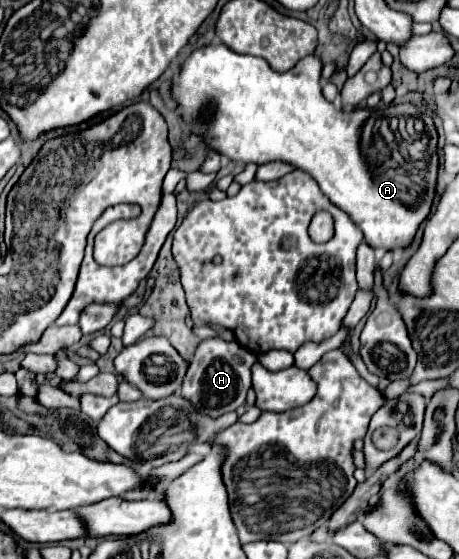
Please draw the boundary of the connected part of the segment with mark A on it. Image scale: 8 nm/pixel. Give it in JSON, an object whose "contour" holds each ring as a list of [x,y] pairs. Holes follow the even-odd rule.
{"contour":[[[210,43],[210,45],[204,45],[200,49],[196,49],[182,65],[180,65],[180,73],[178,77],[172,81],[170,85],[170,95],[172,99],[176,101],[176,107],[178,107],[178,115],[180,119],[190,127],[190,131],[194,135],[198,135],[206,147],[218,151],[220,155],[226,155],[228,159],[232,161],[244,161],[244,163],[256,163],[256,165],[262,165],[262,163],[268,163],[268,161],[286,161],[290,165],[294,165],[296,169],[302,169],[306,173],[310,173],[316,183],[320,185],[320,189],[324,191],[324,195],[340,209],[344,209],[352,221],[362,229],[364,233],[364,239],[372,245],[372,247],[384,247],[384,249],[396,249],[396,247],[406,247],[410,245],[416,229],[418,229],[418,223],[422,223],[428,213],[430,213],[430,207],[432,207],[432,201],[434,201],[434,189],[436,189],[436,171],[438,171],[438,155],[436,155],[436,131],[432,127],[432,115],[422,111],[420,107],[410,107],[410,105],[398,105],[398,107],[376,107],[376,109],[358,109],[358,111],[352,111],[352,113],[346,113],[346,111],[338,111],[330,101],[324,99],[322,91],[320,91],[320,71],[322,69],[322,61],[318,55],[308,55],[304,59],[300,59],[296,63],[296,67],[292,67],[290,71],[286,73],[276,73],[270,69],[270,65],[260,59],[260,57],[252,57],[252,55],[242,55],[242,53],[234,53],[232,49],[228,49],[224,43]],[[400,117],[420,117],[422,123],[424,123],[424,133],[428,135],[428,147],[426,147],[426,155],[428,159],[422,161],[422,165],[426,169],[414,169],[414,159],[410,157],[410,147],[406,143],[398,143],[396,137],[392,137],[392,121],[394,119],[400,119]]]}

